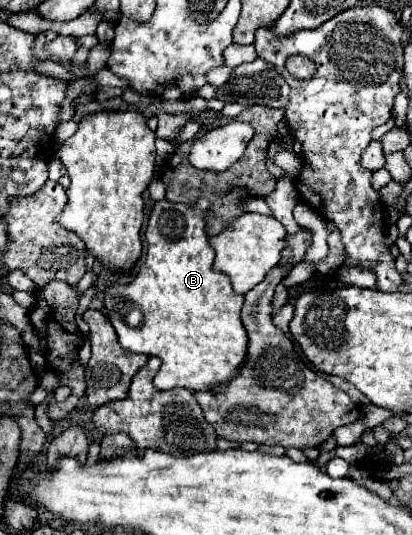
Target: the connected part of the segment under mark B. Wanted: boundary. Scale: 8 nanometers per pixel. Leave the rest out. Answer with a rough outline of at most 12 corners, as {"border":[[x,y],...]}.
{"border":[[157,202],[147,254],[105,292],[159,390],[227,386],[245,298],[213,270],[203,214]]}

